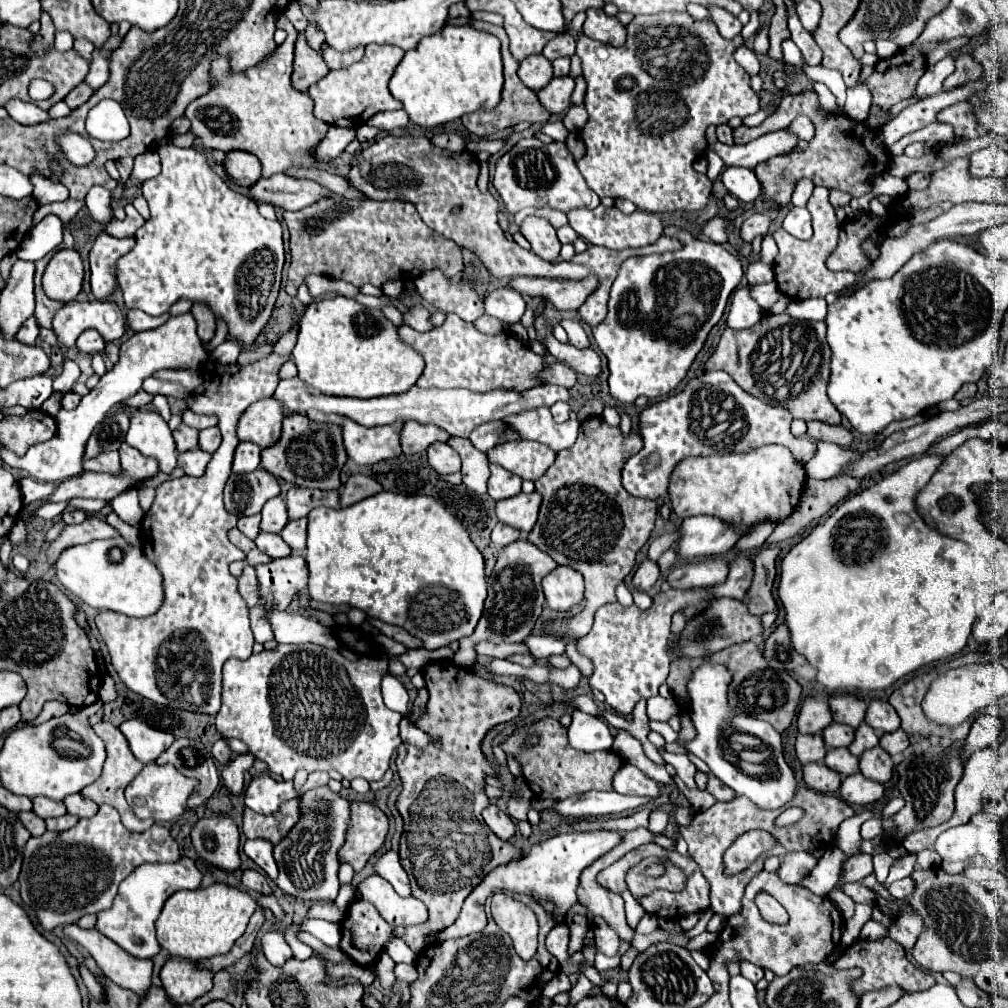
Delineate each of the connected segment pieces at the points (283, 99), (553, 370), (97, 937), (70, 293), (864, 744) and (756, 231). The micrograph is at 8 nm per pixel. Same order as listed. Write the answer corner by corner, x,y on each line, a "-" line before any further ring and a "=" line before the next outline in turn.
283,14
277,17
276,27
287,32
287,40
277,48
275,56
267,64
253,66
239,74
229,70
225,58
217,58
211,64
211,76
215,78
213,88
205,96
193,100
185,110
185,116
191,122
189,132
201,138
205,148
217,148
223,152
243,150
255,154
263,167
263,178
287,172
289,168
335,170
331,160
315,158
313,154
313,150
321,144
321,138
325,138
329,126
313,118
313,100
309,94
297,92
291,86
297,31
=
553,362
553,364
545,366
545,370
541,374
541,382
543,384
563,384
565,388
571,388
577,382
577,376
563,362
=
73,924
73,926
65,926
63,932
65,932
67,938
71,938
73,942
77,942
85,952
89,952
89,954
95,958
95,962
97,962
97,966
101,968
101,972
103,972
111,982
115,982
117,986
127,988
127,990
133,990
133,992
139,994
139,996
143,996
143,994
147,992
147,988
151,986
151,972
153,972
151,960
141,960
141,958
135,958
135,956
127,954
125,950
121,950
121,946
113,944
111,938
105,938
97,928
85,930
85,928
79,928
77,924
=
61,248
49,260
43,274
43,290
51,300
73,302
81,292
83,264
77,250
=
863,722
863,724
855,730
855,740
853,740
853,744
849,746
849,752
851,752
853,756
861,756
865,750
869,750
869,748
873,748
873,746
877,746
877,744
879,744
877,732
=
751,214
741,226
741,238
745,242
751,242
757,236
765,236
769,232
769,226
771,226
771,218
769,216
765,216
765,214

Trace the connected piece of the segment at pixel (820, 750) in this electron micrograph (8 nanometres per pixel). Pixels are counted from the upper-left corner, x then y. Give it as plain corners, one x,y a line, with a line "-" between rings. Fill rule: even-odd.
799,734
795,742
795,752
801,764
807,764
807,762
823,762
827,748
823,744
821,734
809,734
809,736

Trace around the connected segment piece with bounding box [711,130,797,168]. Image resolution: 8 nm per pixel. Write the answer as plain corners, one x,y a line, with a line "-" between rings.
781,130
781,132
765,134
743,146
739,146
739,144
725,146
721,142
715,142
711,148
723,158
725,166
755,168
759,162
763,162
767,158
787,154
795,144
797,144
797,138
793,134
789,134
787,130

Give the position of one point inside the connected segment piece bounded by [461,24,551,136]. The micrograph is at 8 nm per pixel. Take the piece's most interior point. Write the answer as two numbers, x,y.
518,104

